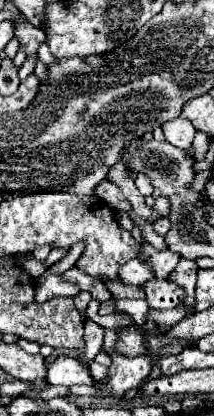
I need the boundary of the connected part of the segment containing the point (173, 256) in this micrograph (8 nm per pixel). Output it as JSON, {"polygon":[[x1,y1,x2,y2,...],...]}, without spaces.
{"polygon":[[143,245,141,251,139,251,139,257,145,259,151,265,155,277,159,277,159,279,167,279,169,273,173,273,175,265,181,261,181,255,179,253,173,253,169,249,157,251,151,245]]}

